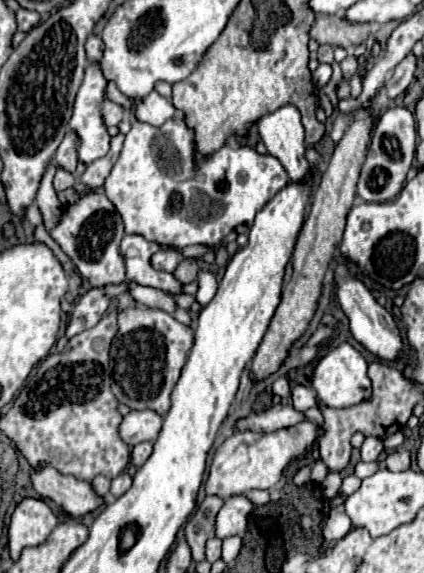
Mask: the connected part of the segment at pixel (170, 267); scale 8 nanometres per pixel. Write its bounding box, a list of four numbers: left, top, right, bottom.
[150,248,182,272]

